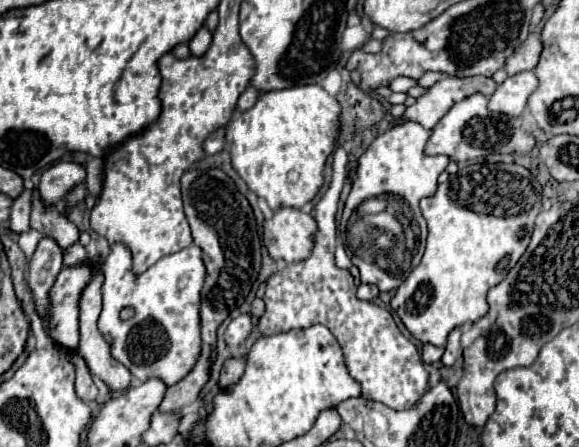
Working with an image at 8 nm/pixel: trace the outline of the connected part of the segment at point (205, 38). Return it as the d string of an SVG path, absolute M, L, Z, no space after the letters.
M203 26L203 28L193 36L193 40L189 42L191 54L193 54L193 56L203 56L203 54L207 52L209 44L211 44L211 34L209 34L209 30Z

